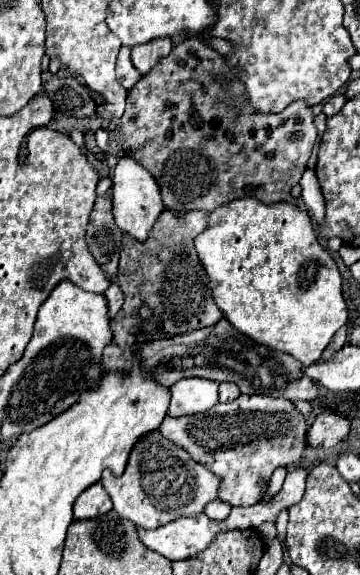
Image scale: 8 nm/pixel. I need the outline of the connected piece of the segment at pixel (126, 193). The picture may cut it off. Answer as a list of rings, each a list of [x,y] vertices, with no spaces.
[[[122,157],[116,165],[116,171],[114,171],[114,203],[112,203],[112,215],[114,215],[114,221],[116,225],[132,235],[134,239],[138,241],[144,241],[148,239],[148,233],[152,229],[152,225],[156,223],[158,215],[162,213],[164,209],[164,203],[162,203],[162,197],[160,197],[160,189],[156,187],[156,181],[154,177],[134,159],[130,157]]]

